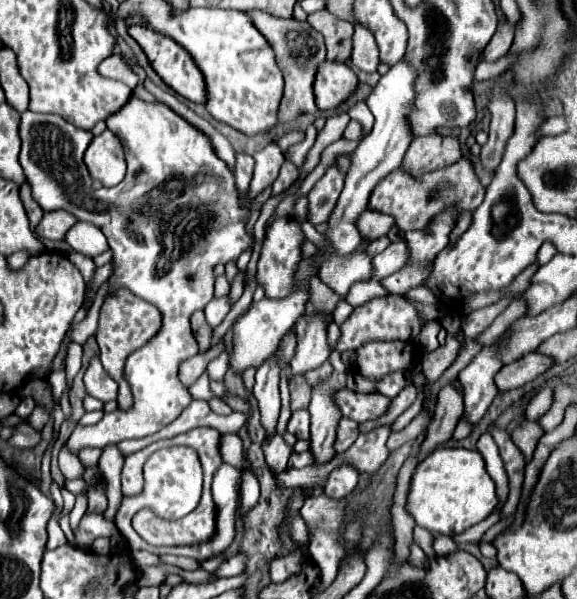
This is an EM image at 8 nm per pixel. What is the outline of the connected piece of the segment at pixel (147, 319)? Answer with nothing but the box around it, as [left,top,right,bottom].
[96,290,162,410]

